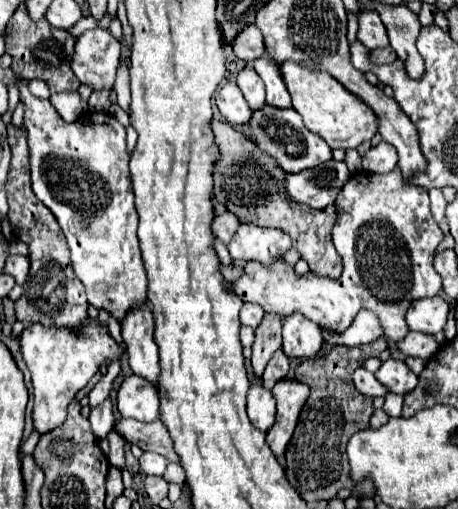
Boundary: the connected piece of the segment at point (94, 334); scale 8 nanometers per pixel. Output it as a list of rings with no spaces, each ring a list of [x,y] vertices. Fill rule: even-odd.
[[[87,318],[85,324],[77,332],[69,332],[69,328],[45,328],[41,324],[27,326],[21,336],[21,354],[31,372],[33,382],[33,430],[39,434],[51,432],[61,426],[67,418],[67,406],[73,396],[85,388],[85,384],[99,372],[99,364],[113,356],[121,354],[123,348],[111,338],[107,328],[103,328],[97,320]]]

